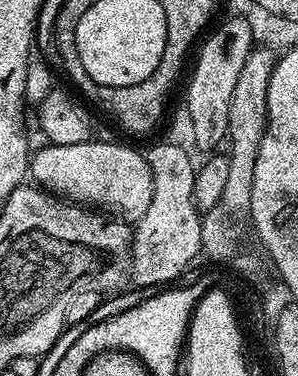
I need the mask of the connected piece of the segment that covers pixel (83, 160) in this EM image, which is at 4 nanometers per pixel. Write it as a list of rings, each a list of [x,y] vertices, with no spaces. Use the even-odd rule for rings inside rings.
[[[93,141],[82,145],[54,145],[48,143],[40,152],[33,154],[30,159],[30,179],[33,184],[43,190],[76,205],[107,213],[120,221],[135,221],[141,219],[150,205],[152,196],[152,174],[147,158],[140,155],[132,147],[123,147],[120,141],[110,144],[100,144]]]

